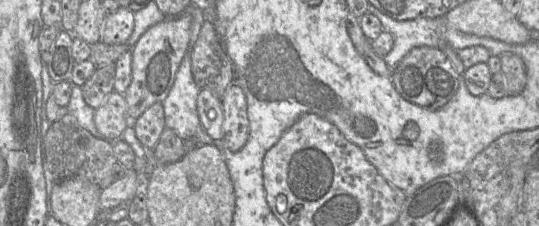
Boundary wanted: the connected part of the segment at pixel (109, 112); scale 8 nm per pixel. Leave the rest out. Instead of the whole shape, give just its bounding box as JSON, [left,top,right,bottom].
[94,91,127,141]

